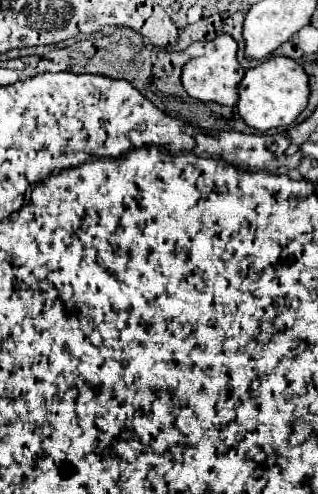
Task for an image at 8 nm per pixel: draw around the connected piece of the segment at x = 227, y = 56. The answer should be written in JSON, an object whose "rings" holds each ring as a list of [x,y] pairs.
{"rings":[[[220,34],[214,40],[208,40],[204,44],[204,54],[198,58],[190,58],[182,66],[182,86],[190,94],[190,98],[196,98],[200,102],[216,102],[224,106],[234,106],[238,102],[238,84],[244,76],[244,68],[236,60],[238,44],[230,34]]]}

